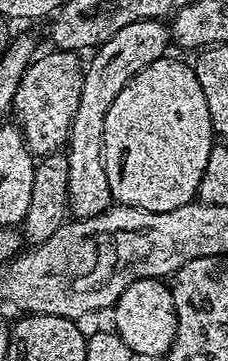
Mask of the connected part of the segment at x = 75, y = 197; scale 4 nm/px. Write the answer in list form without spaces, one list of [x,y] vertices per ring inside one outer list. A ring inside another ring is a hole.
[[[159,19],[134,21],[126,29],[118,29],[110,41],[91,52],[92,60],[87,60],[84,69],[84,80],[78,97],[78,110],[70,127],[66,154],[70,165],[70,183],[68,185],[68,209],[77,219],[89,219],[101,215],[113,206],[110,181],[106,181],[104,168],[104,130],[106,113],[114,105],[114,97],[126,89],[126,85],[146,65],[165,58],[169,43],[170,31]],[[164,26],[164,27],[163,27]]]

